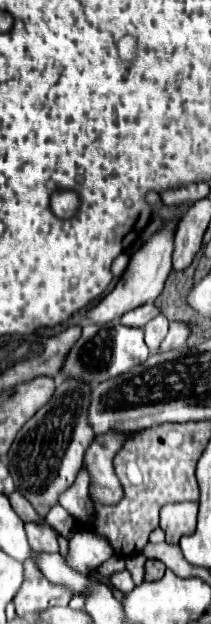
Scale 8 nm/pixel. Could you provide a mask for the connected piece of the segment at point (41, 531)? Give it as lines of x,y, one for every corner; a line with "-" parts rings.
26,526
32,552
58,552
56,532
50,526

